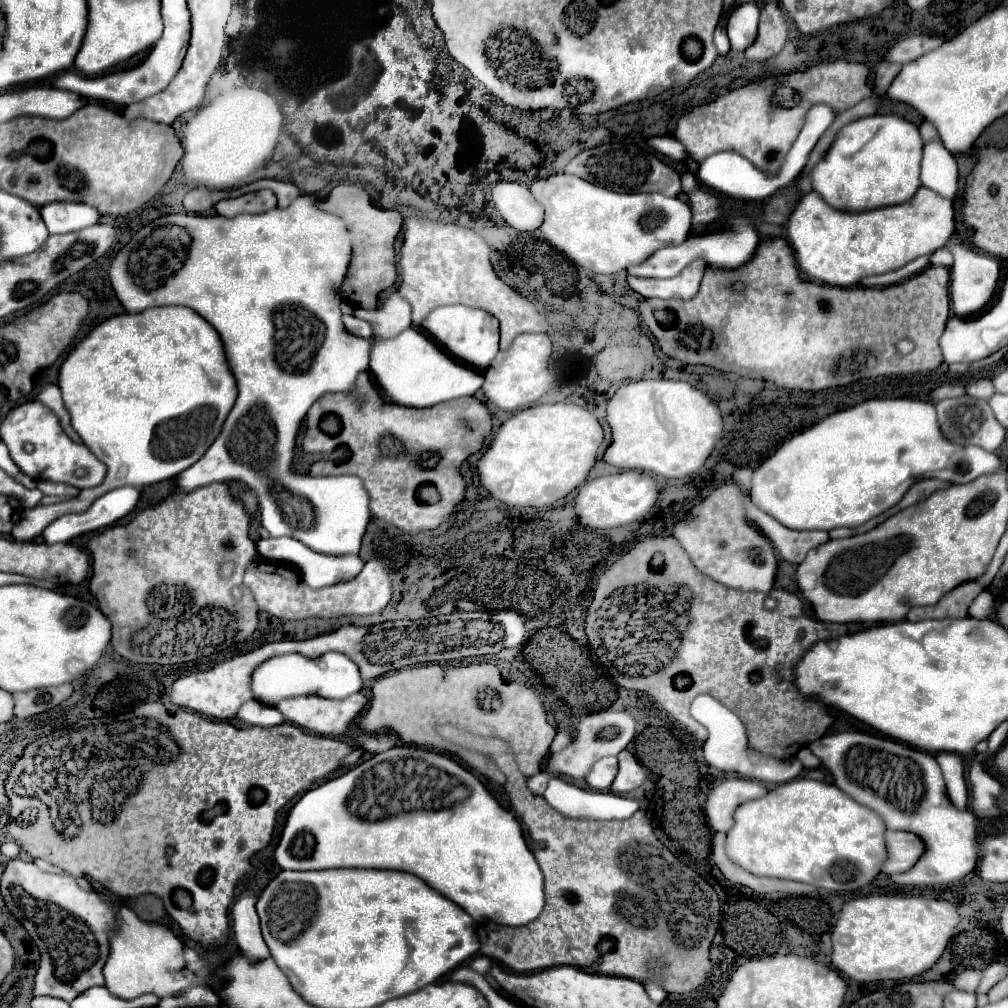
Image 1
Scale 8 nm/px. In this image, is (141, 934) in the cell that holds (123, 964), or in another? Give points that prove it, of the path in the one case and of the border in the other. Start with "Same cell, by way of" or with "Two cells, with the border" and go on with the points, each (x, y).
Same cell, by way of (128, 949)

